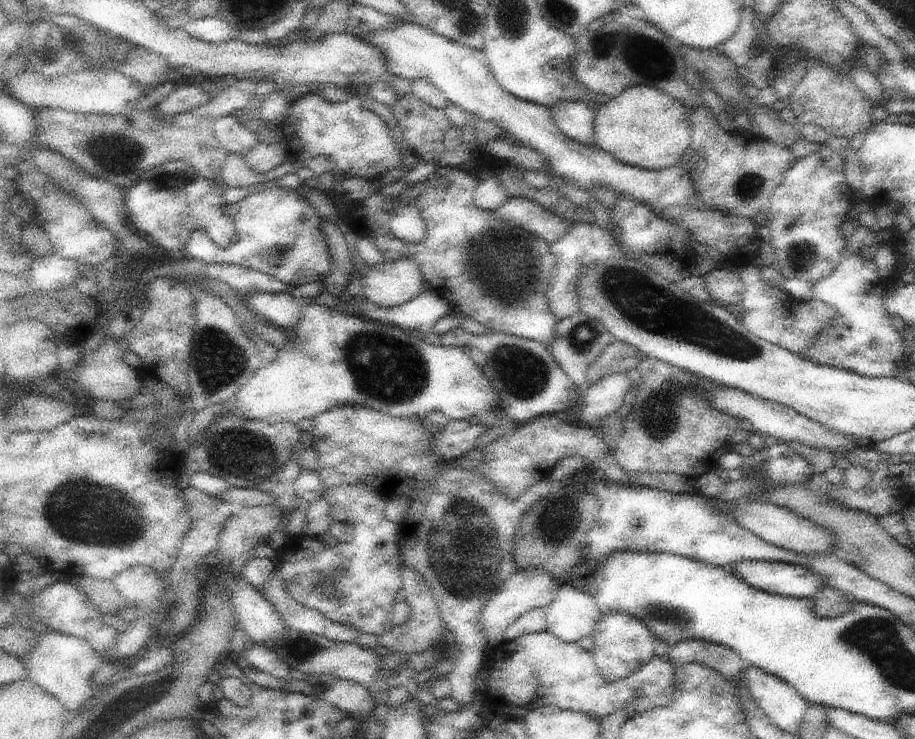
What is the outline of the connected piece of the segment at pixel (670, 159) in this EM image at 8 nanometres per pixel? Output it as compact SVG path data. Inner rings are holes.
M634 86L622 94L612 97L606 104L596 109L596 122L594 122L594 136L596 144L602 150L612 154L621 163L640 167L646 170L662 170L682 164L682 156L692 144L692 107L688 108L682 100L674 98L665 91L650 86Z

